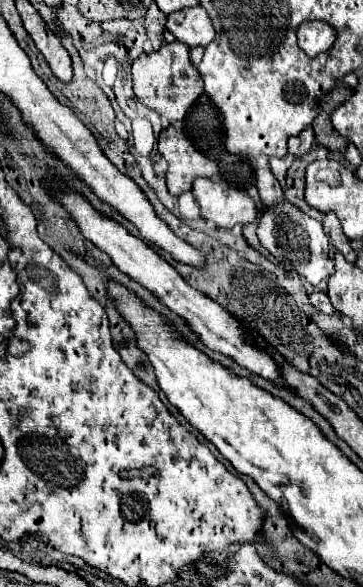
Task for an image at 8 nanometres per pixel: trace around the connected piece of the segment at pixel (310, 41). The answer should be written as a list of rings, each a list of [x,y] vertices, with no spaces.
[[[303,22],[297,28],[297,38],[307,54],[327,52],[335,42],[335,28],[327,22]]]

